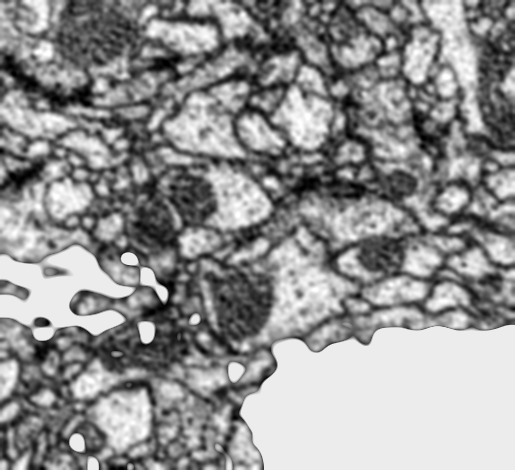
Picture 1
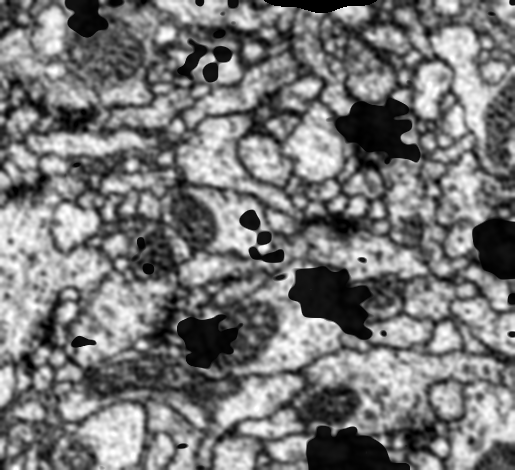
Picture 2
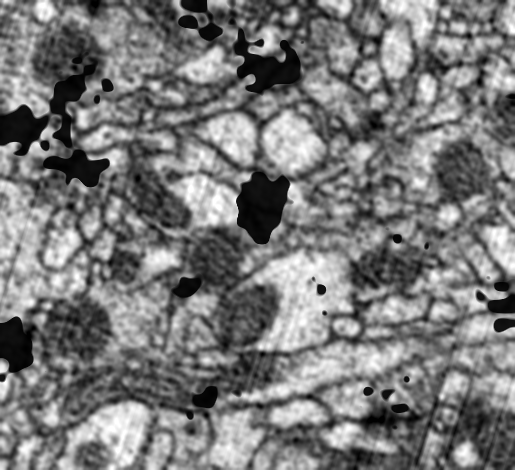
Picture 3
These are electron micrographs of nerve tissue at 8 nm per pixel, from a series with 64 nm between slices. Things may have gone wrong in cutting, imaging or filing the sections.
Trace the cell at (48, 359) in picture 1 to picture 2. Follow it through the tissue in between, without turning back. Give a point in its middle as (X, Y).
(42, 377)

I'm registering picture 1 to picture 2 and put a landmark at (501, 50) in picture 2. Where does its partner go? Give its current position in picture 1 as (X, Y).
(486, 5)

